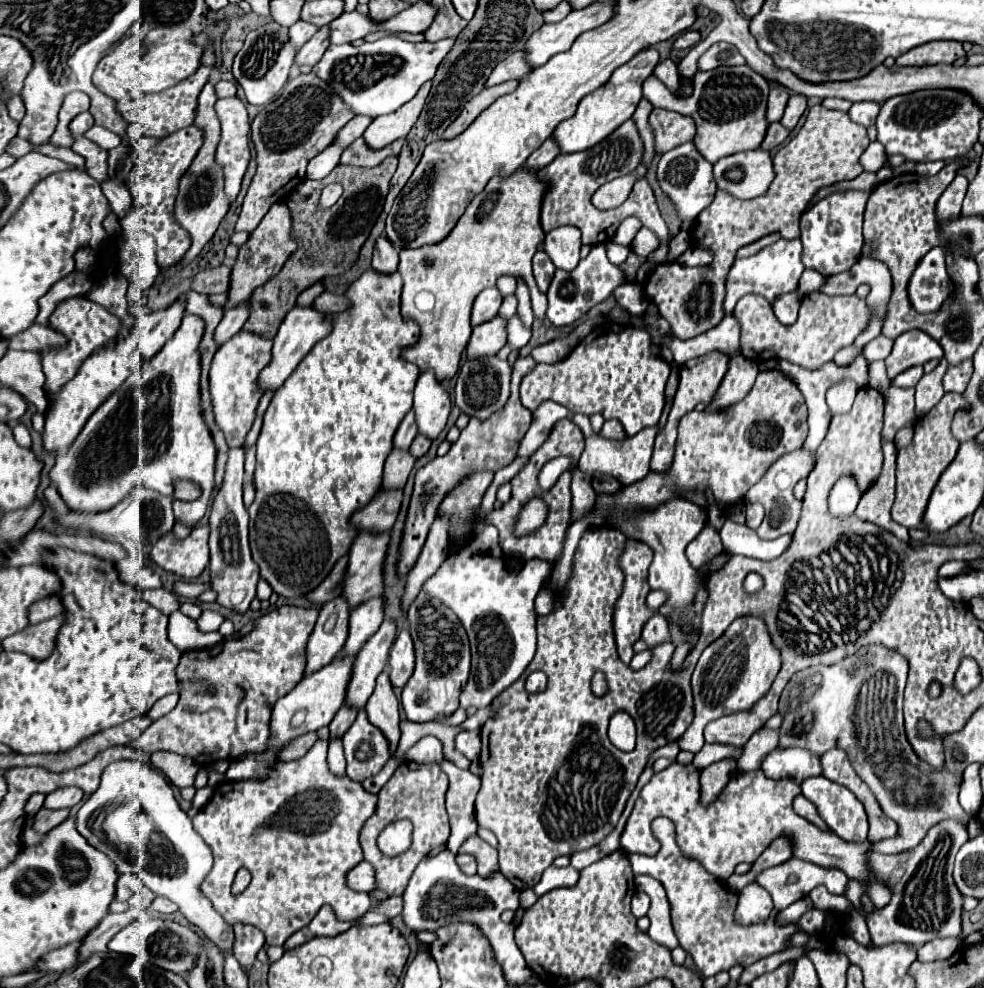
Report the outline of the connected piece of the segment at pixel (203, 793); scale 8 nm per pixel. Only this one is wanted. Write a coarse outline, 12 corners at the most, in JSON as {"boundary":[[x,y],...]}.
{"boundary":[[203,787],[195,793],[193,807],[201,809],[213,796],[211,787]]}

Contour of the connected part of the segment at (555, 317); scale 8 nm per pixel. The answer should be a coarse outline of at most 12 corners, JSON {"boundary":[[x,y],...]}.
{"boundary":[[605,245],[573,271],[555,271],[547,319],[579,321],[623,283]]}

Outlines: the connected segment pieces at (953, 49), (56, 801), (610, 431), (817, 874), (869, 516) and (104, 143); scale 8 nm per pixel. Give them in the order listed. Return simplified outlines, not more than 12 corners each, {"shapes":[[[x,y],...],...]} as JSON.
{"shapes":[[[925,43],[895,65],[939,65],[965,57],[963,45]],[[77,787],[55,789],[45,797],[47,809],[71,809],[83,797]],[[605,421],[601,435],[607,439],[623,439],[623,427]],[[795,857],[761,871],[755,881],[779,911],[809,895],[819,883],[845,895],[843,871]],[[883,443],[883,469],[863,493],[855,515],[909,541],[891,519],[897,447]],[[93,125],[85,137],[103,149],[121,145],[119,135]]]}

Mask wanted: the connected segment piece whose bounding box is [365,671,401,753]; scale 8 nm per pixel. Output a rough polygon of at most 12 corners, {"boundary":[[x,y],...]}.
{"boundary":[[385,671],[365,705],[369,723],[395,753],[401,737],[399,701]]}

